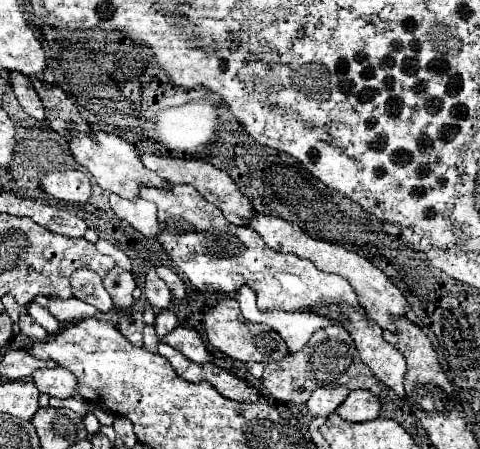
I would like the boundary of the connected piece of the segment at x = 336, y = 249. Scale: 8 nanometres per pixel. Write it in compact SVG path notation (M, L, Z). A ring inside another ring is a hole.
M255 214L255 218L251 218L251 222L247 222L247 228L253 228L271 250L283 252L283 254L295 254L299 258L307 258L319 270L343 276L347 282L351 282L351 286L353 286L353 290L355 290L355 294L359 298L359 304L363 306L367 316L371 320L375 320L383 330L395 332L395 324L393 324L391 318L393 316L405 316L405 310L409 308L409 304L403 298L403 294L389 282L389 278L377 266L373 266L369 260L365 260L359 254L349 252L349 250L345 250L341 246L333 246L329 242L315 240L315 238L307 236L299 226L289 224L289 222L285 222L283 218L277 218L277 216Z

